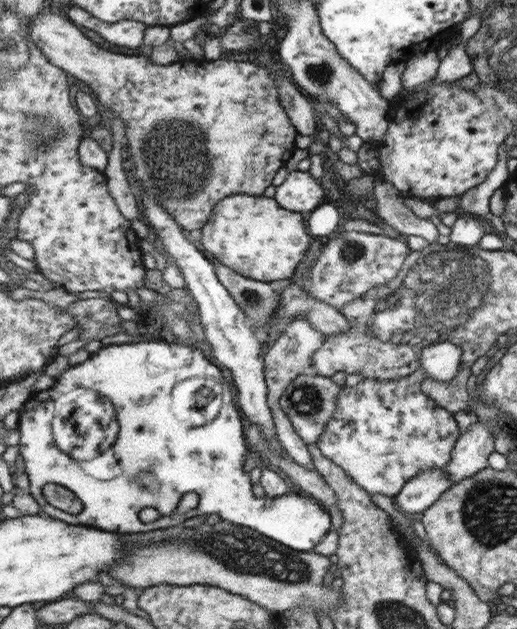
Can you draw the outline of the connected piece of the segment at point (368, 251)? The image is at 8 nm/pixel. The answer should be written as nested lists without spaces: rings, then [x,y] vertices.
[[[336,230],[334,238],[330,238],[320,250],[306,274],[306,287],[309,296],[329,304],[339,310],[355,298],[364,296],[376,286],[383,286],[393,280],[402,260],[406,258],[408,248],[404,241],[387,237],[385,234],[368,234],[367,232],[348,232]]]

